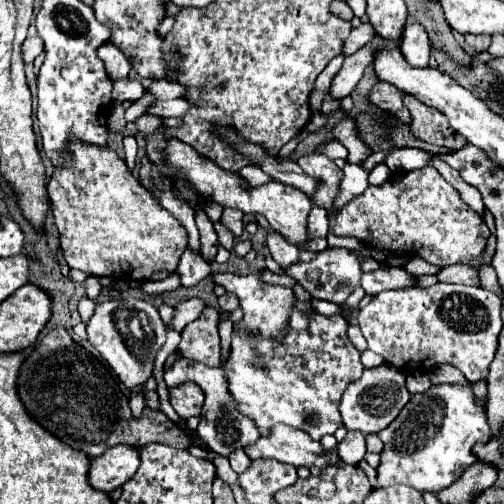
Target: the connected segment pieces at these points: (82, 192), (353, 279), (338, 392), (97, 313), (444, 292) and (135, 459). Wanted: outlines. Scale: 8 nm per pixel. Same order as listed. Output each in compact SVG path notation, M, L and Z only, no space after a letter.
M68 138L70 152L68 166L54 166L48 182L48 196L52 202L54 222L60 232L60 246L70 268L88 272L90 276L108 276L112 280L148 280L160 270L176 270L180 256L188 248L186 228L164 210L158 200L128 172L122 158L114 150L92 146L76 138Z
M326 248L324 252L320 252L312 262L296 262L288 268L282 268L284 274L292 276L298 284L304 286L306 292L310 292L310 296L320 298L320 300L328 300L328 302L344 302L348 298L348 294L360 286L360 260L356 258L356 254L348 248Z
M292 310L290 328L284 336L264 338L252 334L246 342L240 334L240 322L234 322L230 354L220 368L228 380L228 392L236 402L236 410L250 418L264 436L276 424L286 424L320 440L324 434L334 434L342 426L338 412L344 386L360 378L364 366L360 352L348 340L348 322L340 316L322 316L314 312Z
M118 298L108 302L98 302L92 318L86 324L88 342L100 352L100 356L108 362L120 382L128 392L144 390L146 380L152 376L156 352L166 342L166 326L162 324L158 310L136 298Z
M438 282L430 288L416 286L416 290L390 290L372 296L370 304L358 310L358 326L368 342L368 348L398 370L432 370L440 364L450 364L458 368L468 382L478 382L488 376L488 366L498 348L498 334L502 330L500 298L484 288L444 282Z
M114 446L104 454L90 458L88 484L102 492L112 492L120 488L132 474L136 474L136 466L140 466L140 456L132 446Z

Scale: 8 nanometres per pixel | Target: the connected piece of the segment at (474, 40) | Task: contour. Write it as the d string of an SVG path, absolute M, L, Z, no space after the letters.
M466 34L464 38L466 38L466 42L468 42L470 46L474 46L474 48L478 48L478 50L488 50L488 46L490 46L490 36L488 36L488 34L478 34L478 36Z

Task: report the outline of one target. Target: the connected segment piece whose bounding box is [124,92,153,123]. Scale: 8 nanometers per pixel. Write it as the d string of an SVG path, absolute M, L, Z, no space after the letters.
M145 92L143 97L136 101L135 103L132 103L132 105L125 110L125 120L127 123L134 122L139 116L146 113L149 104L153 101L153 96Z

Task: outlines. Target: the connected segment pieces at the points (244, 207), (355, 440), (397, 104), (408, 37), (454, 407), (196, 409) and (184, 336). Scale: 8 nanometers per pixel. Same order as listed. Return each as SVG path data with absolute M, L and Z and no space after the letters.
M168 142L166 146L166 156L168 156L168 166L184 170L184 174L188 174L188 180L196 186L196 190L200 190L204 194L204 198L218 202L220 206L230 206L230 208L238 208L244 214L264 214L266 220L270 222L272 230L276 230L288 244L300 246L302 242L308 242L308 234L306 234L306 226L308 226L308 210L312 208L310 198L296 190L294 186L286 186L280 182L270 182L264 184L260 188L248 190L244 180L236 174L236 172L226 172L220 170L214 162L208 162L208 158L200 158L200 154L196 154L188 144L184 142Z
M356 430L348 432L346 438L342 442L338 442L336 452L338 452L338 458L342 462L358 464L364 458L364 454L366 454L366 450L364 450L364 434L356 432Z
M380 82L376 84L370 94L368 94L368 102L374 104L376 108L380 108L382 112L398 118L402 124L410 124L412 118L410 118L410 112L408 108L404 106L404 94L396 88L390 88L388 84Z
M408 20L406 26L404 26L404 36L402 36L402 42L400 42L400 50L402 50L408 64L412 64L416 68L428 66L430 40L428 40L428 34L426 34L424 26L420 26L414 20Z
M472 384L432 386L424 394L414 394L398 414L396 422L380 434L384 450L380 452L378 484L396 486L404 484L418 492L440 492L448 488L460 474L476 462L472 446L490 438L490 424L486 410L474 400Z
M184 382L180 386L168 388L168 392L170 392L170 404L182 420L188 420L190 416L200 416L204 404L204 392L200 390L198 384Z
M204 308L200 318L190 322L181 333L176 352L182 358L204 362L206 366L220 364L220 314L216 308Z

